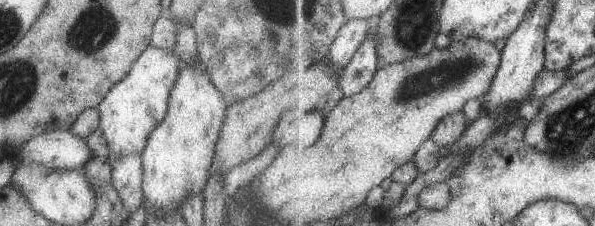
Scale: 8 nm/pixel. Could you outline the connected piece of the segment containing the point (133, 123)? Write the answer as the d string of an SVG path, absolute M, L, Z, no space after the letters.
M149 45L134 62L129 74L120 80L99 103L100 128L105 135L109 158L141 154L156 126L166 117L170 94L182 68L182 60L167 49Z

